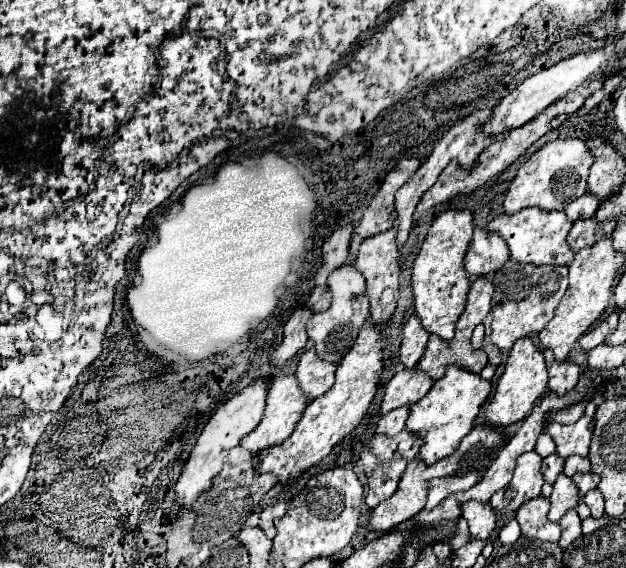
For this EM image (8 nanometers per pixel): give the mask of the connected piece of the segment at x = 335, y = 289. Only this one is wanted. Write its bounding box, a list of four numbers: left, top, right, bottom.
[306,266,370,364]

